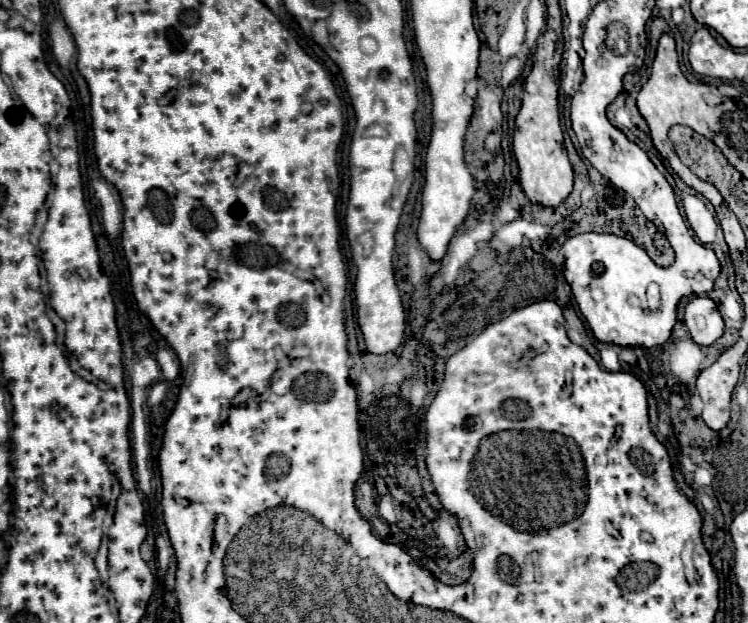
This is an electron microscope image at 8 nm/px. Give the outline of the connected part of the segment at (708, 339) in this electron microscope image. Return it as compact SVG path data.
M693 297L685 305L683 321L697 345L713 345L725 327L715 301L709 297Z

